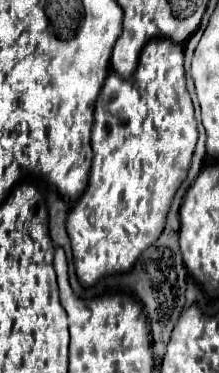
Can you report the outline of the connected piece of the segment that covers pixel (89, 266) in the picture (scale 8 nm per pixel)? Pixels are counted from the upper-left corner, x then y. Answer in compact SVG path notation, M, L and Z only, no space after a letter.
M151 40L139 58L139 66L131 78L123 80L111 72L95 104L95 124L91 130L93 168L89 188L79 198L67 218L67 234L71 238L75 272L83 288L91 288L103 276L129 272L137 258L163 232L165 218L173 196L187 178L191 156L197 146L197 122L193 104L185 86L183 46L169 40Z

